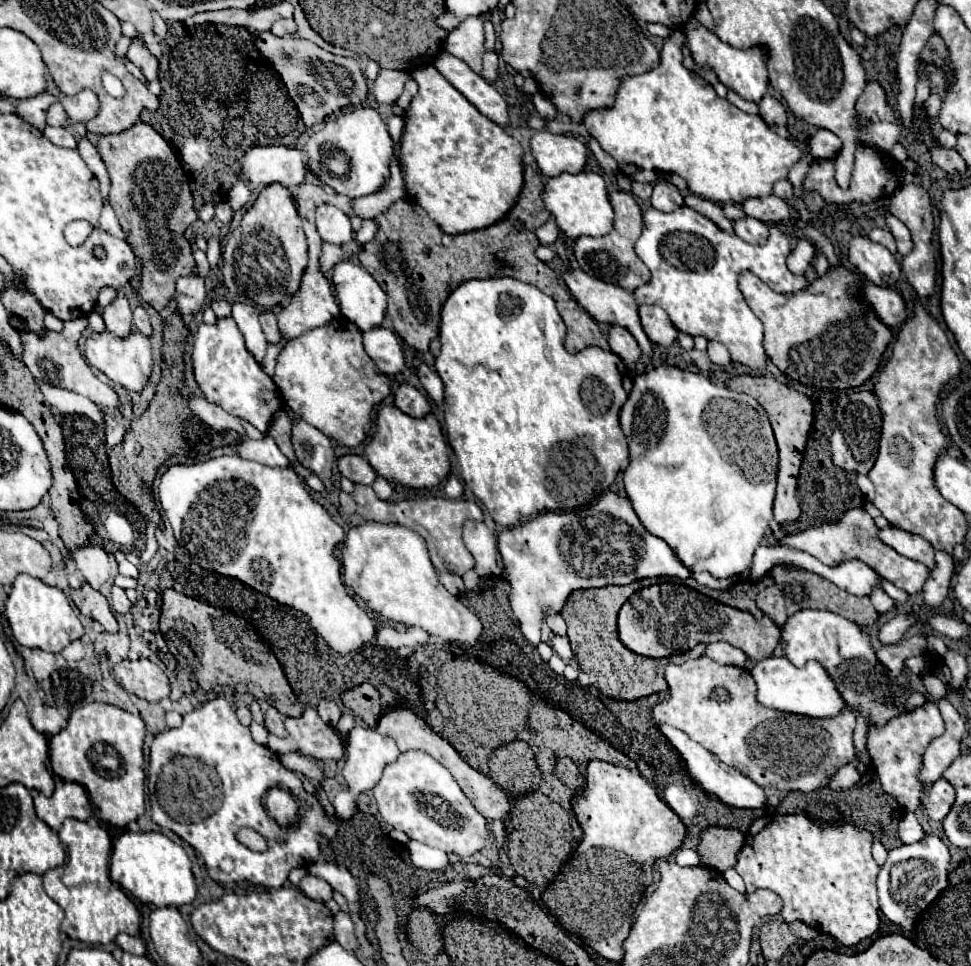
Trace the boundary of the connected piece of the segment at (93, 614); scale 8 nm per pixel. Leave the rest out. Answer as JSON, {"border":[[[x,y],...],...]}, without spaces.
{"border":[[[83,584],[81,590],[71,592],[71,598],[75,602],[75,606],[79,608],[79,612],[91,620],[97,620],[109,634],[117,632],[117,620],[111,612],[109,602],[105,600],[105,596],[97,590],[93,590],[89,584]]]}

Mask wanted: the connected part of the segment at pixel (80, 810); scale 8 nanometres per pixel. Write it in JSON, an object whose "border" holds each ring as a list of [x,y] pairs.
{"border":[[[59,780],[53,796],[35,794],[35,810],[37,816],[57,832],[65,818],[87,820],[91,816],[91,802],[81,784]]]}

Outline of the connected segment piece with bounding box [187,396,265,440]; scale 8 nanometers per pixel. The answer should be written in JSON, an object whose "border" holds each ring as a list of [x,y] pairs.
{"border":[[[187,396],[189,400],[189,408],[205,422],[209,424],[213,430],[235,430],[239,432],[241,436],[247,436],[247,438],[255,438],[255,440],[261,440],[265,438],[263,432],[259,432],[257,428],[253,428],[247,420],[241,420],[237,416],[231,416],[227,414],[225,410],[221,410],[217,404],[209,404],[205,398],[201,396]]]}

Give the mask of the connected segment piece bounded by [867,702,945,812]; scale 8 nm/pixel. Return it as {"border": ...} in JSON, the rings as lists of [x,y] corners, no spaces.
{"border":[[[925,702],[921,708],[901,714],[899,718],[893,718],[889,724],[869,730],[867,746],[869,756],[873,760],[873,766],[877,770],[877,776],[883,784],[883,790],[893,794],[901,806],[905,806],[907,812],[915,812],[921,804],[921,786],[917,782],[917,772],[921,768],[921,758],[925,748],[931,744],[933,738],[941,736],[945,732],[945,724],[941,718],[939,708],[933,702]]]}

